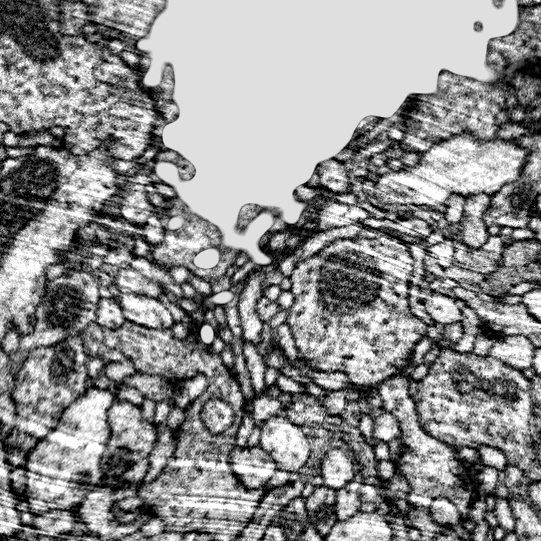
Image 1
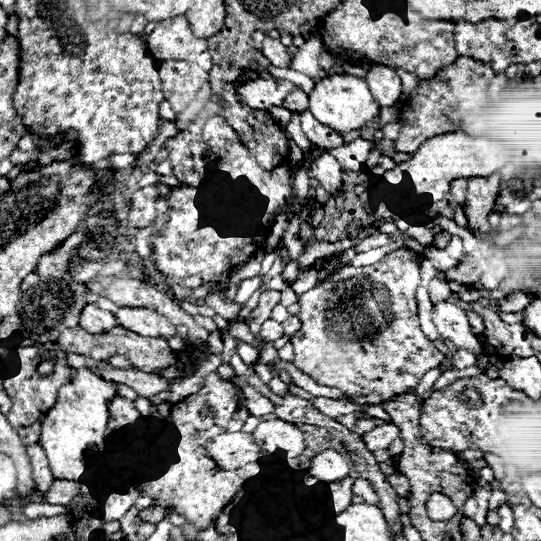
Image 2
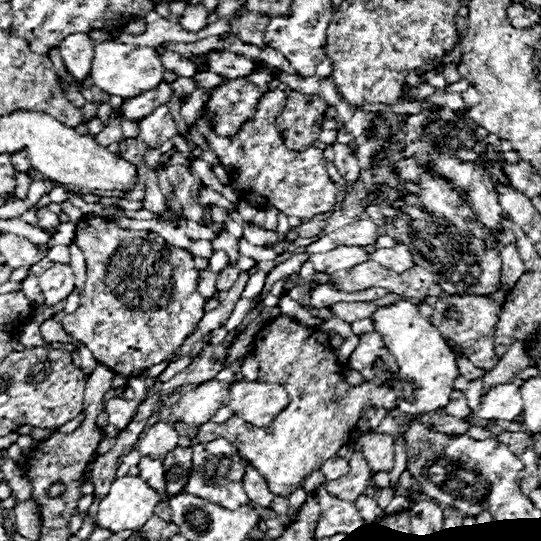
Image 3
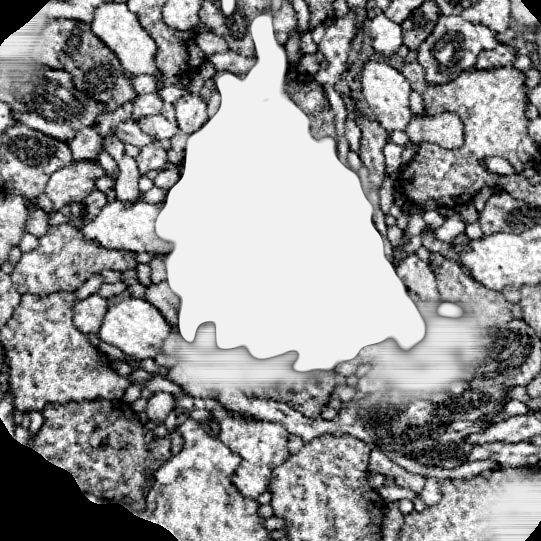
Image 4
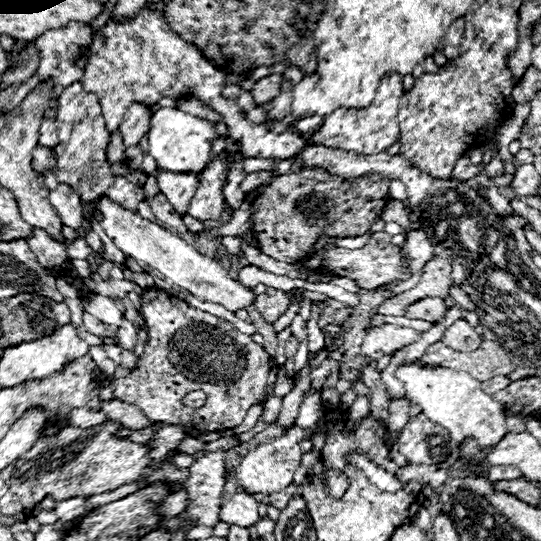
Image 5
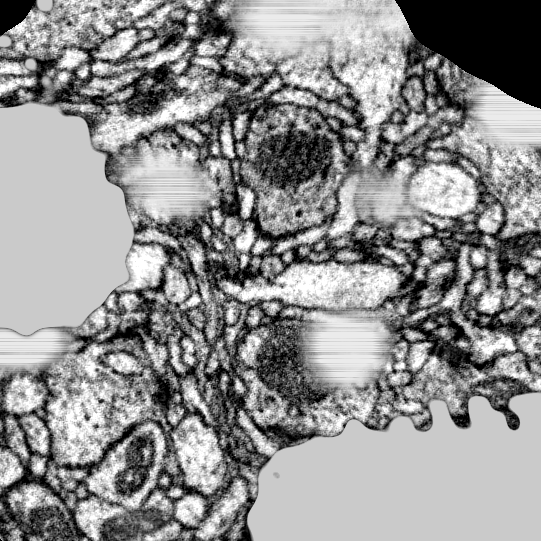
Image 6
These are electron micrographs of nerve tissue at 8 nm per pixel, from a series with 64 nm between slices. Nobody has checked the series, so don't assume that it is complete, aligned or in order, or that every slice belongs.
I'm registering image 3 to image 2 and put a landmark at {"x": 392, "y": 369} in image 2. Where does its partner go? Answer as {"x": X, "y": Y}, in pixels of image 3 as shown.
{"x": 110, "y": 338}

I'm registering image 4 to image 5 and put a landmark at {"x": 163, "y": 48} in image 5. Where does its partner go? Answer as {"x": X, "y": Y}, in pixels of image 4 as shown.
{"x": 61, "y": 378}

